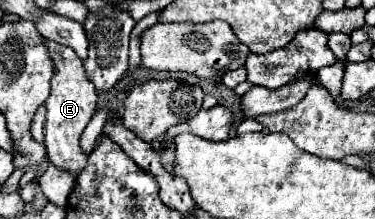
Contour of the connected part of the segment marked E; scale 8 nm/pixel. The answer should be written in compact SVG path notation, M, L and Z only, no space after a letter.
M47 41L47 49L55 63L55 75L51 79L51 95L45 101L47 105L47 121L45 121L45 147L49 161L71 173L75 179L87 167L89 155L81 149L81 135L89 125L95 109L97 109L97 91L89 81L81 59L75 55L73 49L63 49L63 45L55 41Z

